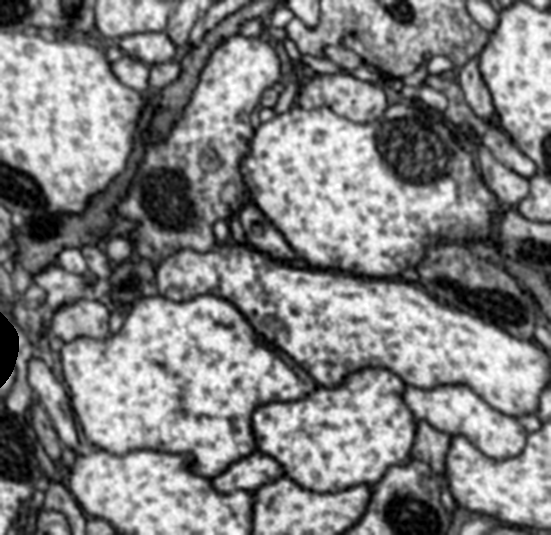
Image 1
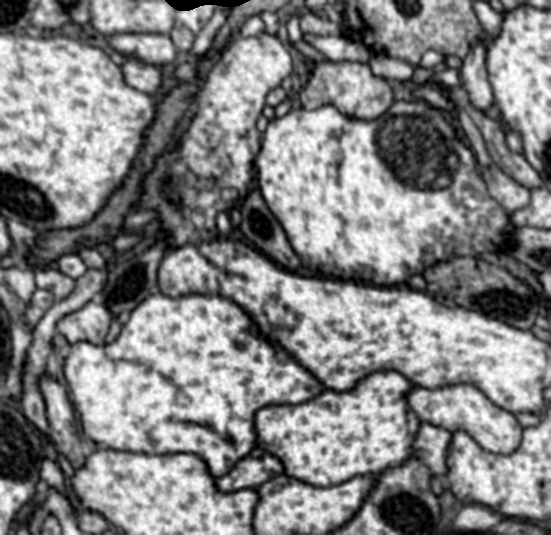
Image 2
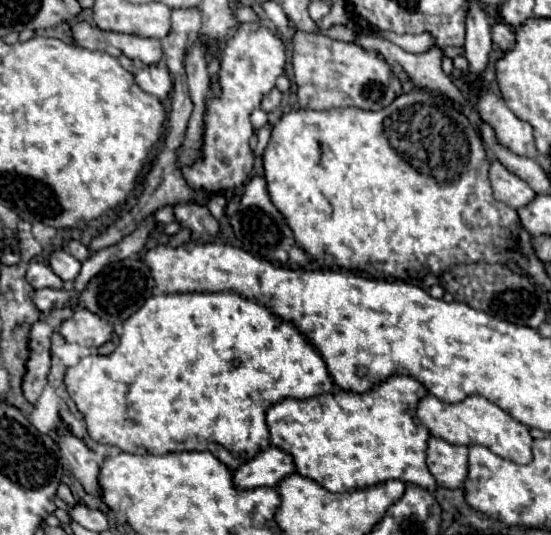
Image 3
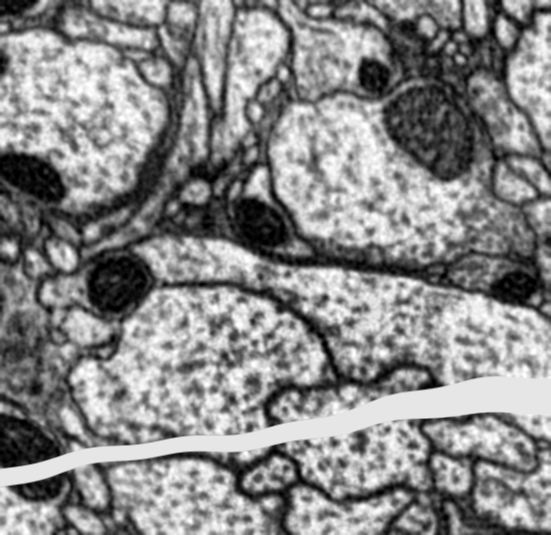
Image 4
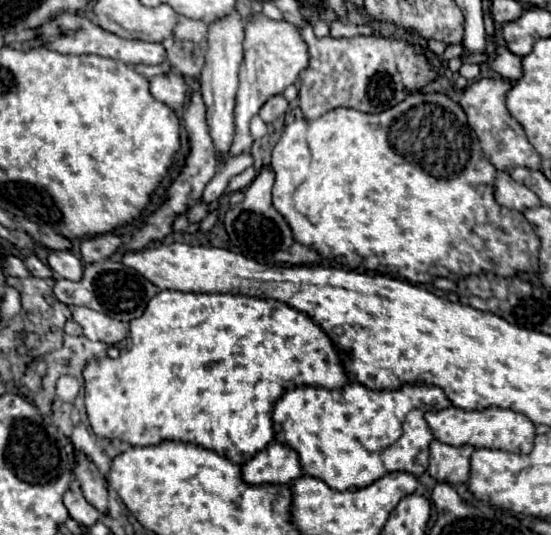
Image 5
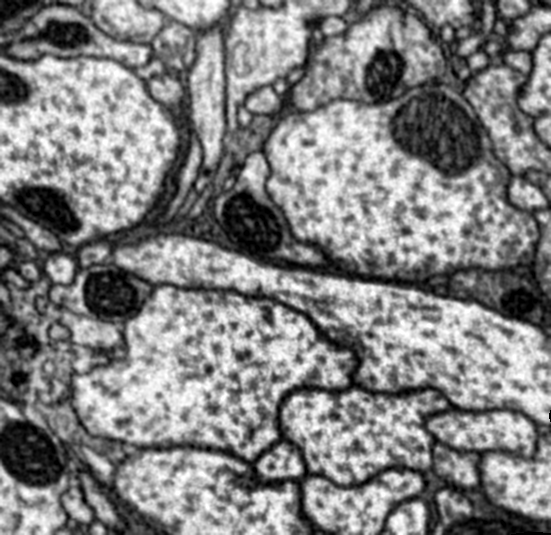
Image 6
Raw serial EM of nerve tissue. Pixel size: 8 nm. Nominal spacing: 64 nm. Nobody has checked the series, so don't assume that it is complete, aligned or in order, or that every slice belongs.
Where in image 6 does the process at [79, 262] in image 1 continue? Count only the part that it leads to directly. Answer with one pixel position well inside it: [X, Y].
[62, 269]

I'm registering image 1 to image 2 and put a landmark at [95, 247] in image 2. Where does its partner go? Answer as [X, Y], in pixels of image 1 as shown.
[93, 244]

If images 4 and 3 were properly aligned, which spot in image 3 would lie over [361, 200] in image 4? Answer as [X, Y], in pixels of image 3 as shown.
[362, 206]

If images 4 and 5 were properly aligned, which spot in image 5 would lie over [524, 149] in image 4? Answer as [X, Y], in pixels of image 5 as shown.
[520, 156]

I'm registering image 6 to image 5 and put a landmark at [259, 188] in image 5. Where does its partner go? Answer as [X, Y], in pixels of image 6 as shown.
[250, 178]

